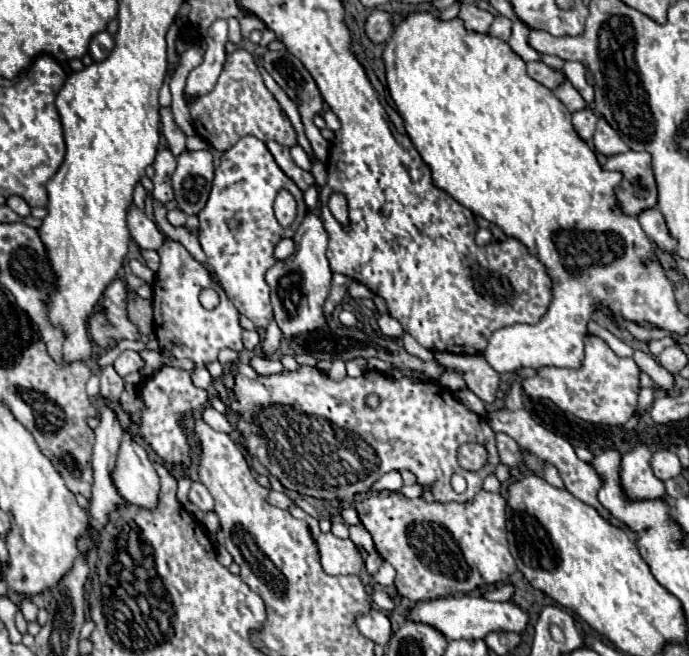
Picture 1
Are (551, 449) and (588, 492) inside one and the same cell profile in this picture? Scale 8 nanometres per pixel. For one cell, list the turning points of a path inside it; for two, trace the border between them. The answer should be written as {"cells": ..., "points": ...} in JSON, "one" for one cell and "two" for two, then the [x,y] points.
{"cells":"one","points":[[576,464]]}

